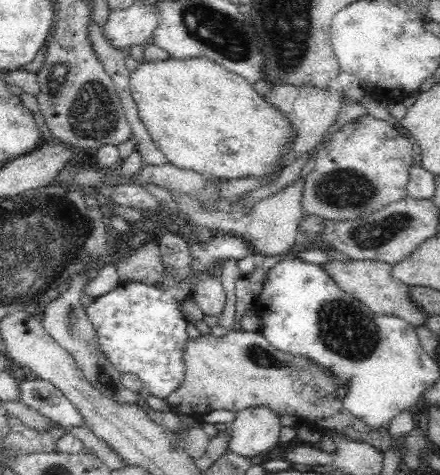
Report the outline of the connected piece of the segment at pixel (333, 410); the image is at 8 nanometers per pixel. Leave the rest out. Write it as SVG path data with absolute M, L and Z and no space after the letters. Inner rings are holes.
M232 328L226 335L219 337L212 333L194 338L188 337L186 346L184 346L183 362L183 381L175 391L165 398L173 412L197 419L212 410L228 410L235 414L250 408L250 406L264 405L264 408L270 408L272 412L278 413L280 416L294 414L312 429L323 432L334 429L351 440L370 444L382 452L392 448L392 445L396 445L403 454L406 438L396 443L390 439L386 426L377 429L376 427L370 428L343 407L340 390L334 385L336 379L334 380L332 373L320 365L309 363L302 355L292 355L287 351L278 350L260 333Z

